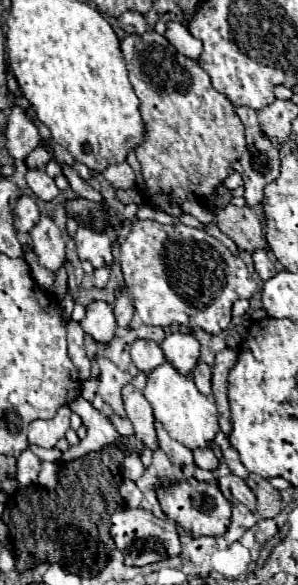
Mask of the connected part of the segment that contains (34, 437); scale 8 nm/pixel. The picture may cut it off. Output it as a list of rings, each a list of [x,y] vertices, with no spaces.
[[[62,405],[54,419],[48,419],[48,421],[38,419],[38,421],[30,423],[30,427],[28,427],[28,443],[52,449],[58,443],[58,439],[62,439],[64,433],[70,429],[70,415],[72,415],[70,407]]]

